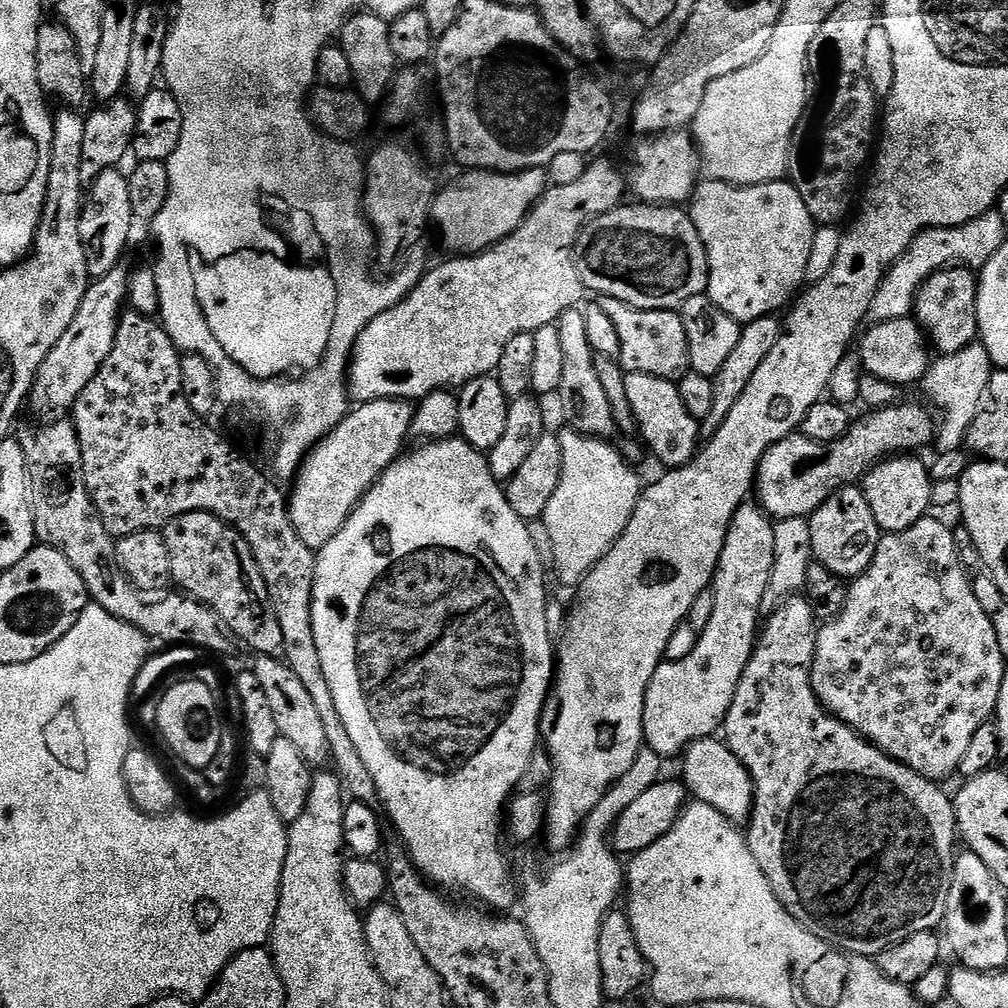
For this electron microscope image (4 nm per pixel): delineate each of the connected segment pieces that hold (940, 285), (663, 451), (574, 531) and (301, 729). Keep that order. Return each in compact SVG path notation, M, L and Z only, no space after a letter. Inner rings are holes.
M963 266L943 268L934 273L920 287L916 295L914 319L924 330L933 349L940 356L949 356L978 340L978 276L973 269Z
M629 372L626 375L626 398L630 398L630 410L634 410L639 439L645 440L647 451L651 455L653 452L665 464L665 469L681 468L696 457L702 440L702 424L690 418L682 403L680 389L673 381L654 374Z
M571 430L561 431L559 437L560 445L562 446L562 478L560 479L558 490L554 490L554 498L550 498L550 506L546 506L542 519L546 530L550 530L550 546L554 546L554 562L550 566L551 571L556 571L556 576L562 583L576 586L588 575L589 570L612 549L616 539L626 530L626 526L630 522L630 518L636 509L636 503L640 501L642 483L640 484L639 478L636 477L635 470L632 469L635 467L633 467L629 461L625 460L623 451L621 451L619 447L616 449L614 445L608 444L612 442L609 442L607 439L597 438L595 436L584 436L581 432Z
M257 655L254 675L258 678L258 686L262 686L266 698L270 701L270 710L274 714L274 722L278 722L281 736L290 738L294 746L303 754L309 765L320 766L329 759L328 743L326 742L326 729L322 727L322 718L315 708L310 693L302 687L302 682L290 670L290 666L283 659L274 656Z

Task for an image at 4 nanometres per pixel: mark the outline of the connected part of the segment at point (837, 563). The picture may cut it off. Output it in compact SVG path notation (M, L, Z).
M849 486L830 494L830 498L807 517L807 522L815 563L826 566L826 570L841 578L858 577L870 566L882 533L878 522L874 522L874 514L870 514L870 502L866 502L863 487Z

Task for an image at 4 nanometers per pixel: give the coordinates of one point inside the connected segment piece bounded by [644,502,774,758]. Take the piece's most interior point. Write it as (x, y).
(687, 700)

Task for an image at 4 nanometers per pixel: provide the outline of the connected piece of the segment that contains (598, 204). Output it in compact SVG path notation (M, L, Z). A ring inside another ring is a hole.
M596 160L577 180L572 180L569 184L554 183L547 189L544 195L535 205L525 220L520 223L518 228L509 234L500 243L492 245L483 252L475 254L460 254L454 260L448 260L445 264L440 264L437 268L432 268L429 272L425 271L421 275L420 280L412 287L412 292L403 300L398 302L398 306L394 306L390 310L386 310L382 314L378 314L378 318L374 318L374 322L370 322L366 326L366 330L362 330L362 334L358 334L356 345L352 347L352 358L348 365L348 395L357 405L366 402L374 402L375 400L406 400L409 402L419 402L424 396L430 395L432 392L441 390L459 390L464 385L469 384L474 378L482 378L495 373L498 362L502 362L502 353L506 351L506 342L510 342L510 338L514 338L518 334L526 334L527 332L537 332L542 326L550 326L559 320L562 314L573 311L577 307L576 304L583 296L586 296L586 289L582 278L578 274L578 266L576 265L576 239L580 237L580 232L594 218L598 218L602 214L606 214L610 210L621 207L625 203L624 188L626 192L626 176L619 172L614 165L608 160Z

